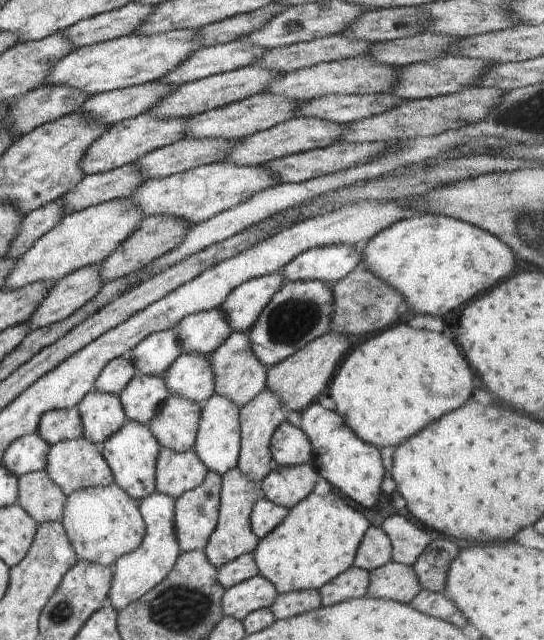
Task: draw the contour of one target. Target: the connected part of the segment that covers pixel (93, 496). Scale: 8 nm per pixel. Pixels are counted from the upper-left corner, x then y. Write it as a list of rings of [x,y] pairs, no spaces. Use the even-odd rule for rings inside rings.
[[[116,483],[78,489],[67,496],[62,522],[78,559],[99,565],[114,565],[122,555],[136,550],[146,534],[139,506],[139,502],[130,498]]]

